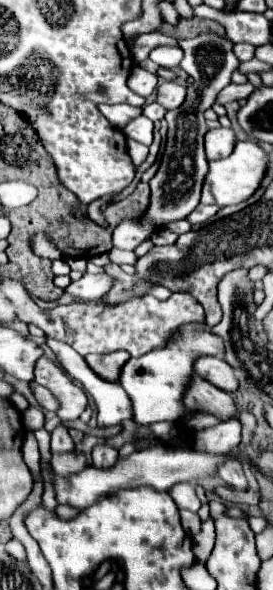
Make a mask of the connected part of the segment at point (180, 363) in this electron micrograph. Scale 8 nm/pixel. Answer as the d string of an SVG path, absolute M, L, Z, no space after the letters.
M186 324L170 336L166 346L156 348L140 358L130 358L122 368L120 384L130 396L132 420L138 426L148 426L160 420L176 422L178 418L182 418L182 414L186 414L186 408L182 406L182 394L186 394L186 382L190 382L190 378L194 376L196 358L222 354L222 338L212 334L206 324Z

